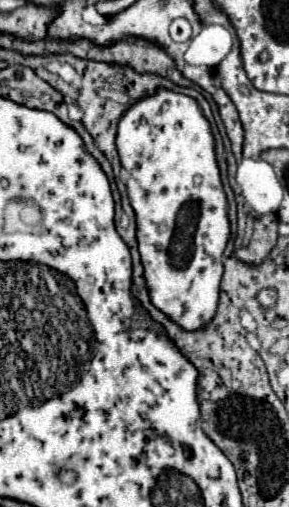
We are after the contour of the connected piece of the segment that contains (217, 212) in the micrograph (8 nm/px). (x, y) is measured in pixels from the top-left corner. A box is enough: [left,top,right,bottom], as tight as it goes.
[117,87,231,329]

